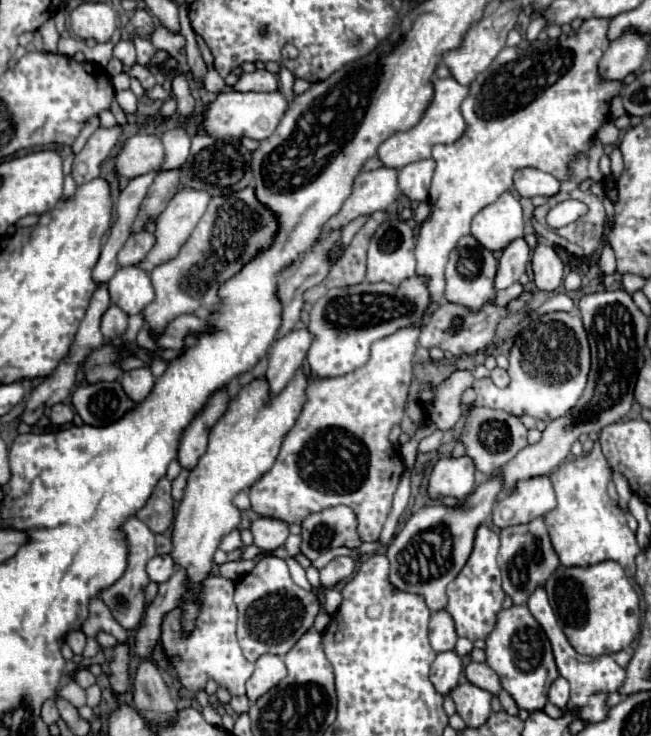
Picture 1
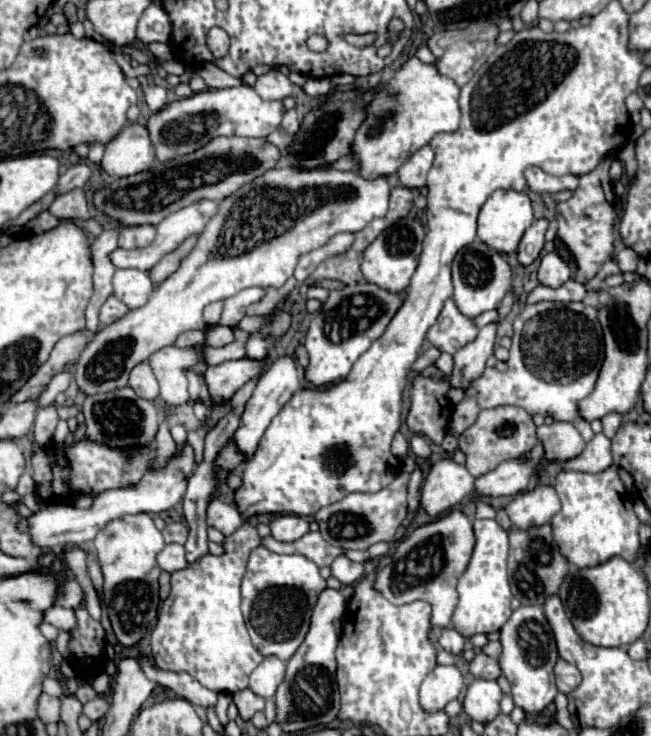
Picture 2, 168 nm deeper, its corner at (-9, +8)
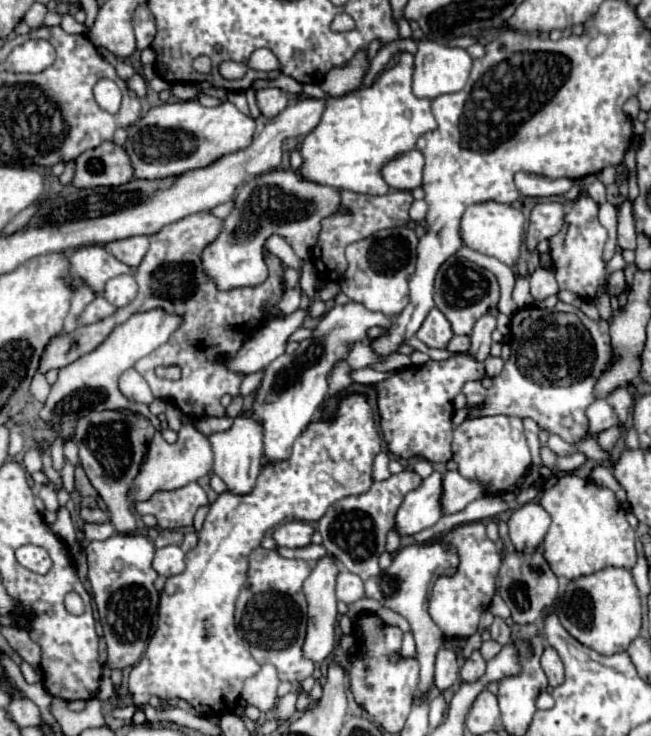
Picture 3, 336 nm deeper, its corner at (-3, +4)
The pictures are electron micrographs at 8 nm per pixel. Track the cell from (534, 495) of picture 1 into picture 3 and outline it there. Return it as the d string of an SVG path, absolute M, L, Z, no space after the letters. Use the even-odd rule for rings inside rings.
M528 502L514 510L508 520L508 536L516 550L534 550L540 546L550 526L550 514L538 504Z

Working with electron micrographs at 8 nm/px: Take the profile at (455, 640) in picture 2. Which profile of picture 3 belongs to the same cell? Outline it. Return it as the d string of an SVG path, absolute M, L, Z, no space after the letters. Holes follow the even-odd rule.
M440 648L436 654L436 674L434 674L434 684L440 690L448 690L456 680L458 680L458 656L448 650Z

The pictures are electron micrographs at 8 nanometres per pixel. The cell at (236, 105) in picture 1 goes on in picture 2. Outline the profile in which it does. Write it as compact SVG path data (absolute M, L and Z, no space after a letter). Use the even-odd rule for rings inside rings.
M238 86L226 90L204 90L190 98L174 100L146 122L156 160L166 162L180 154L192 154L216 136L268 136L282 120L282 102L264 102L252 86Z

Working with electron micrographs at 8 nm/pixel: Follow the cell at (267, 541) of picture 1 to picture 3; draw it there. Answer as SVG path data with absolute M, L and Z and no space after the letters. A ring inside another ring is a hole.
M286 522L282 526L278 526L272 532L272 538L278 546L286 546L286 548L302 548L310 544L310 536L312 536L314 528L308 522Z

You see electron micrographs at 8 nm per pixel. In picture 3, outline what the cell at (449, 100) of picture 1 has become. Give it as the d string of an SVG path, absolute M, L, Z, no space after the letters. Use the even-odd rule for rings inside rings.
M402 52L398 64L382 72L370 88L362 88L340 98L328 96L318 85L305 84L303 93L324 99L326 108L320 124L302 142L304 164L298 172L306 174L312 182L338 186L358 194L386 194L390 186L382 176L382 168L390 160L412 150L422 134L436 130L432 100L414 96L412 74L414 56Z

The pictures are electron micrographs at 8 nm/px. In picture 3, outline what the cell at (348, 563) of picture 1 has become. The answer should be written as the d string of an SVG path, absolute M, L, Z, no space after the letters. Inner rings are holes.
M340 570L336 576L336 598L344 604L352 604L364 596L364 582L358 574Z

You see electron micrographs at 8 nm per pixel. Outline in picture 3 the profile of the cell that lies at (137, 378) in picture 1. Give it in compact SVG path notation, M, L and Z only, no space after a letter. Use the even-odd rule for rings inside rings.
M130 368L130 370L126 370L126 372L122 374L122 378L120 378L120 390L122 390L122 394L124 394L128 400L132 400L132 402L150 404L150 402L154 400L152 392L150 392L150 388L148 388L148 384L146 384L146 380L144 380L142 374L136 372L134 368Z

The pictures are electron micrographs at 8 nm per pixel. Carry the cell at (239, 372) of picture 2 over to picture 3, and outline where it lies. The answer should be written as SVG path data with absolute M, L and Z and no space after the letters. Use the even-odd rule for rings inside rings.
M296 310L282 320L280 318L266 320L260 328L252 332L252 336L244 342L244 346L234 356L226 358L224 364L234 374L242 374L242 376L266 370L274 358L284 354L288 336L302 326L306 316L308 310Z

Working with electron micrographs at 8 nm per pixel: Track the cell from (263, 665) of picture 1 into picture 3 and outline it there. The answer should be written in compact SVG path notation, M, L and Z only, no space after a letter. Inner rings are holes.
M264 664L258 674L254 674L252 678L248 678L244 682L242 698L248 704L256 706L260 712L268 712L278 702L278 696L276 696L278 684L280 684L280 680L278 680L278 674L276 674L274 666Z

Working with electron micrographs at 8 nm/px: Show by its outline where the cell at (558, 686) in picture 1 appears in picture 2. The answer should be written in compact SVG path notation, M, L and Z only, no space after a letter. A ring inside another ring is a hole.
M558 658L556 666L554 666L554 674L556 674L556 686L564 694L572 692L580 684L580 680L582 680L580 670L576 666L572 666L570 662L562 660L562 658Z

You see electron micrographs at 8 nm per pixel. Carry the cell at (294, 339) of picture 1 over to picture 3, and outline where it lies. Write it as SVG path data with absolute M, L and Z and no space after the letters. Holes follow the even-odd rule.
M244 410L234 418L234 424L226 432L216 432L208 436L214 452L214 474L218 474L230 492L248 494L254 488L254 482L262 468L264 454L264 428L262 422L254 420L254 410Z

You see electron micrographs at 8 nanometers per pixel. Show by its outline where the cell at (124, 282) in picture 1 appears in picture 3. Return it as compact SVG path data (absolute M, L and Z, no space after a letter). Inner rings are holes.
M122 274L122 276L110 278L110 280L106 282L104 298L106 298L110 304L114 304L116 308L124 308L124 306L128 306L128 304L136 298L136 292L138 292L138 284L136 284L134 276Z

